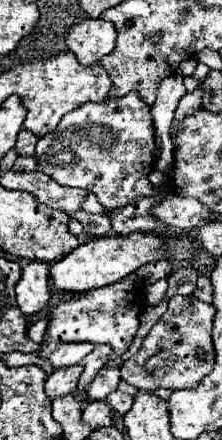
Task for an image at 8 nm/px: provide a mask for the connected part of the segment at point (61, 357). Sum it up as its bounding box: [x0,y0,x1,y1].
[51,343,95,369]

